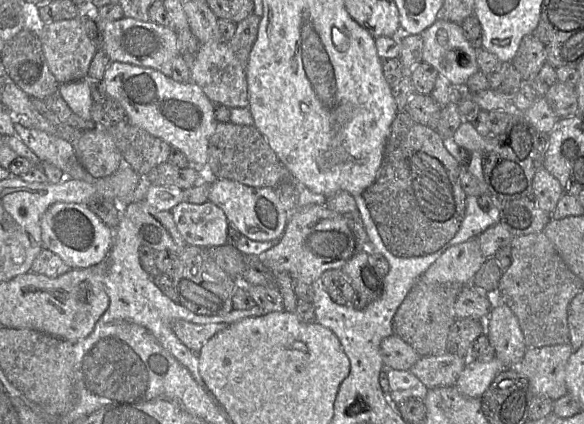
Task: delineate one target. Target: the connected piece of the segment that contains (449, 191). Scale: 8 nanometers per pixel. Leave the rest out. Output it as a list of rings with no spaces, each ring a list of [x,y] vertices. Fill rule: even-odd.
[[[404,111],[397,112],[376,178],[361,196],[379,240],[381,236],[387,248],[397,255],[438,251],[455,236],[466,209],[466,195],[460,185],[460,164],[444,148],[443,140],[435,129],[414,121]]]

